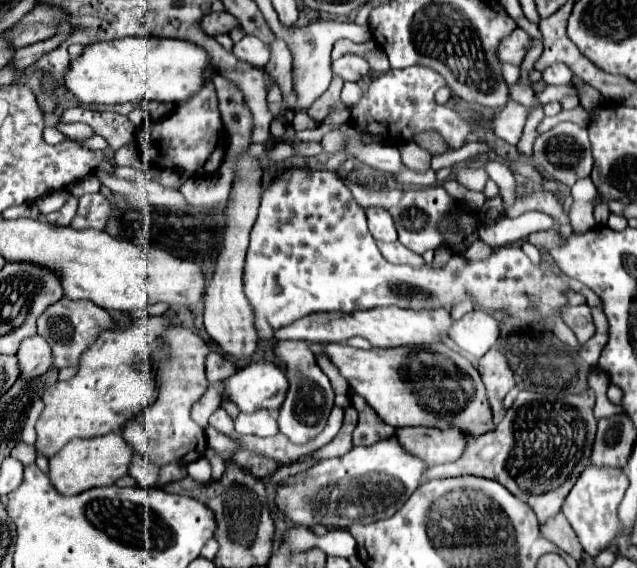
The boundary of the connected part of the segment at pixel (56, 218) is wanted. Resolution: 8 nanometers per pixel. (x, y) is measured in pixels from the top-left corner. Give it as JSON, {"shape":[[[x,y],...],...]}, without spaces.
{"shape":[[[71,197],[71,199],[65,203],[63,209],[59,209],[59,211],[55,211],[55,213],[49,213],[45,219],[47,219],[47,223],[51,223],[53,227],[67,227],[67,225],[71,223],[75,211],[77,211],[77,197]]]}

